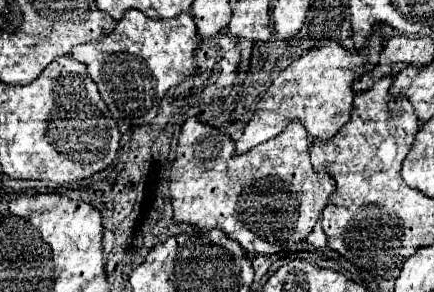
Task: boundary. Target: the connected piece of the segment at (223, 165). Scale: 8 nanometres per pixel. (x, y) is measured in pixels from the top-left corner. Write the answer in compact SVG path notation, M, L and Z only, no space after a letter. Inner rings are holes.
M196 117L186 119L182 125L176 159L170 171L170 199L176 223L190 223L202 231L220 227L230 239L238 241L246 253L282 253L296 243L306 241L316 221L322 217L322 209L326 207L332 191L334 181L330 175L326 171L316 173L312 169L308 155L308 133L304 127L300 127L300 123L290 123L276 139L266 141L264 145L242 155L234 151L234 141L228 135L216 133L214 127L200 123Z

